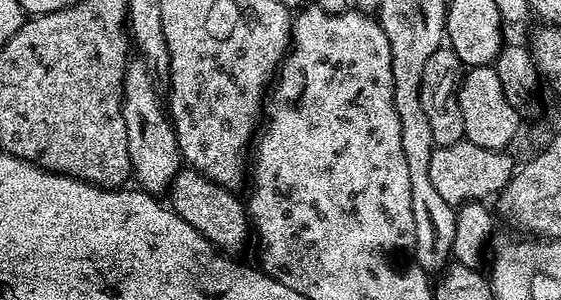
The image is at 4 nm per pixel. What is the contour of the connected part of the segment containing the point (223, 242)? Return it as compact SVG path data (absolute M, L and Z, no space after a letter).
M189 166L179 169L176 178L168 189L170 207L178 216L184 218L193 229L196 229L215 248L229 255L237 255L247 238L251 235L252 226L249 213L243 201L238 200L231 189L212 182L204 175Z

